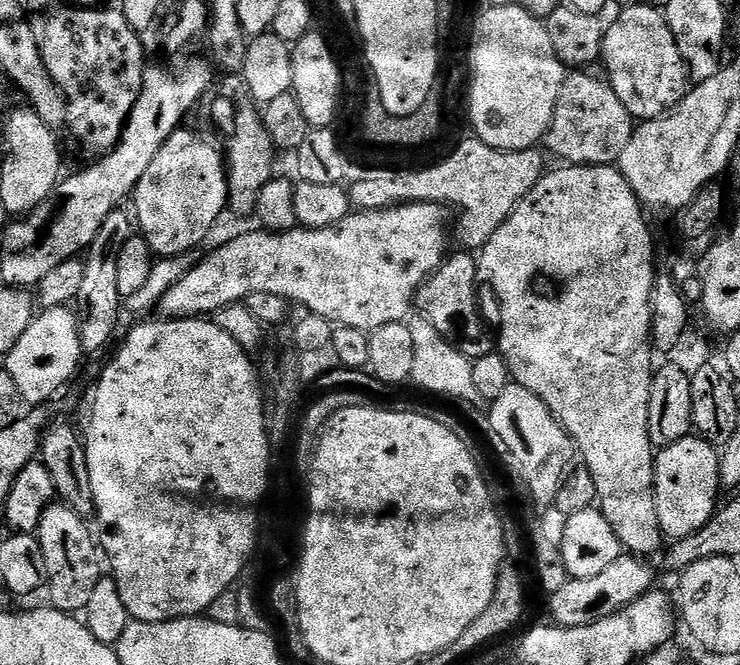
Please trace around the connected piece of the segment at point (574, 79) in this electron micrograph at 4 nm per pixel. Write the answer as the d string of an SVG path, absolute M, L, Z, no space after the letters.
M572 70L565 75L564 85L558 94L558 106L554 110L552 124L546 137L547 151L568 166L612 166L620 161L634 131L634 117L622 106L622 98L614 94L614 86L607 75L595 76L592 70Z

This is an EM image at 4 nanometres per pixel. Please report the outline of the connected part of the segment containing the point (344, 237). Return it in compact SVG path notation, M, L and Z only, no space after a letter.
M419 202L410 204L399 203L395 206L389 206L379 210L353 211L341 224L335 224L332 228L297 227L290 232L259 230L260 232L248 232L245 236L236 236L229 244L224 244L221 248L214 249L205 260L200 261L198 264L193 263L191 267L189 267L188 273L178 282L174 282L174 286L170 286L170 290L166 290L166 294L160 299L158 305L159 315L165 320L208 318L213 314L220 313L223 308L228 308L231 304L247 301L248 295L250 295L251 292L257 292L258 294L274 294L289 302L295 302L295 300L297 300L302 307L308 308L304 310L314 315L324 316L333 326L357 328L369 334L382 326L390 326L390 322L407 321L409 319L408 311L413 311L416 302L416 293L420 291L421 284L423 284L432 273L437 272L446 259L444 239L450 236L450 220L448 224L447 218L444 217L444 212L445 209L438 204L422 204Z

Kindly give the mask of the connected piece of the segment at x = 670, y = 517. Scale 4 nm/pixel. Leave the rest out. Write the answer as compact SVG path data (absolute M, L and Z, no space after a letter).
M693 434L674 446L659 449L655 458L654 494L661 533L672 542L698 534L698 530L702 530L718 511L716 499L722 495L720 452L707 440Z

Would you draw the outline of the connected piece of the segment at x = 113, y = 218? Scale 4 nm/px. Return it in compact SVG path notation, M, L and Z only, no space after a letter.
M119 208L111 212L102 224L94 242L84 254L85 280L83 280L77 300L82 351L85 355L102 351L111 340L120 320L124 306L118 290L118 259L126 242L134 235L133 217Z

